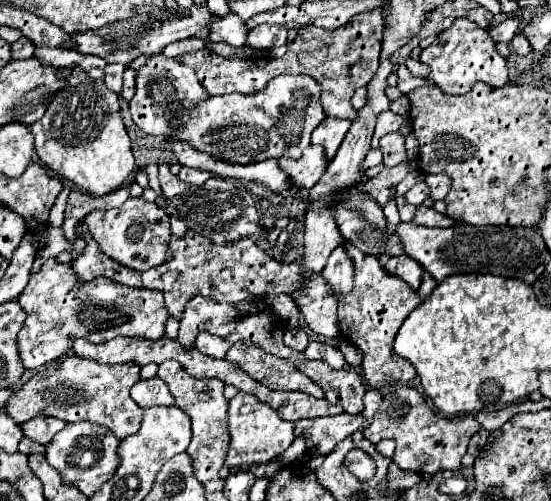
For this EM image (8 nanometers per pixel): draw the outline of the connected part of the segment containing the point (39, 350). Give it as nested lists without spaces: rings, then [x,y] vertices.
[[[47,260],[43,268],[31,276],[27,288],[19,296],[19,304],[27,312],[27,322],[19,332],[19,354],[27,370],[39,370],[65,356],[77,338],[95,344],[117,336],[159,340],[165,336],[165,322],[169,318],[163,294],[155,290],[135,290],[109,278],[95,278],[95,282],[81,284],[75,280],[69,264],[59,264],[55,260]]]

